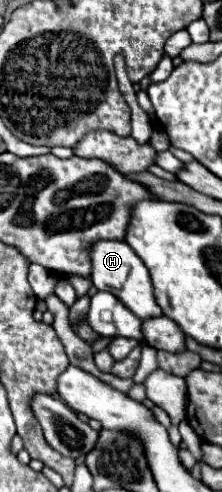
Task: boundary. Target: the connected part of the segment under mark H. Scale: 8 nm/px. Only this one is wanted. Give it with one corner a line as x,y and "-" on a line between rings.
100,241
92,247
92,283
100,291
108,291
110,287
110,293
116,295
142,321
162,315
160,305
154,299
148,269
126,241

